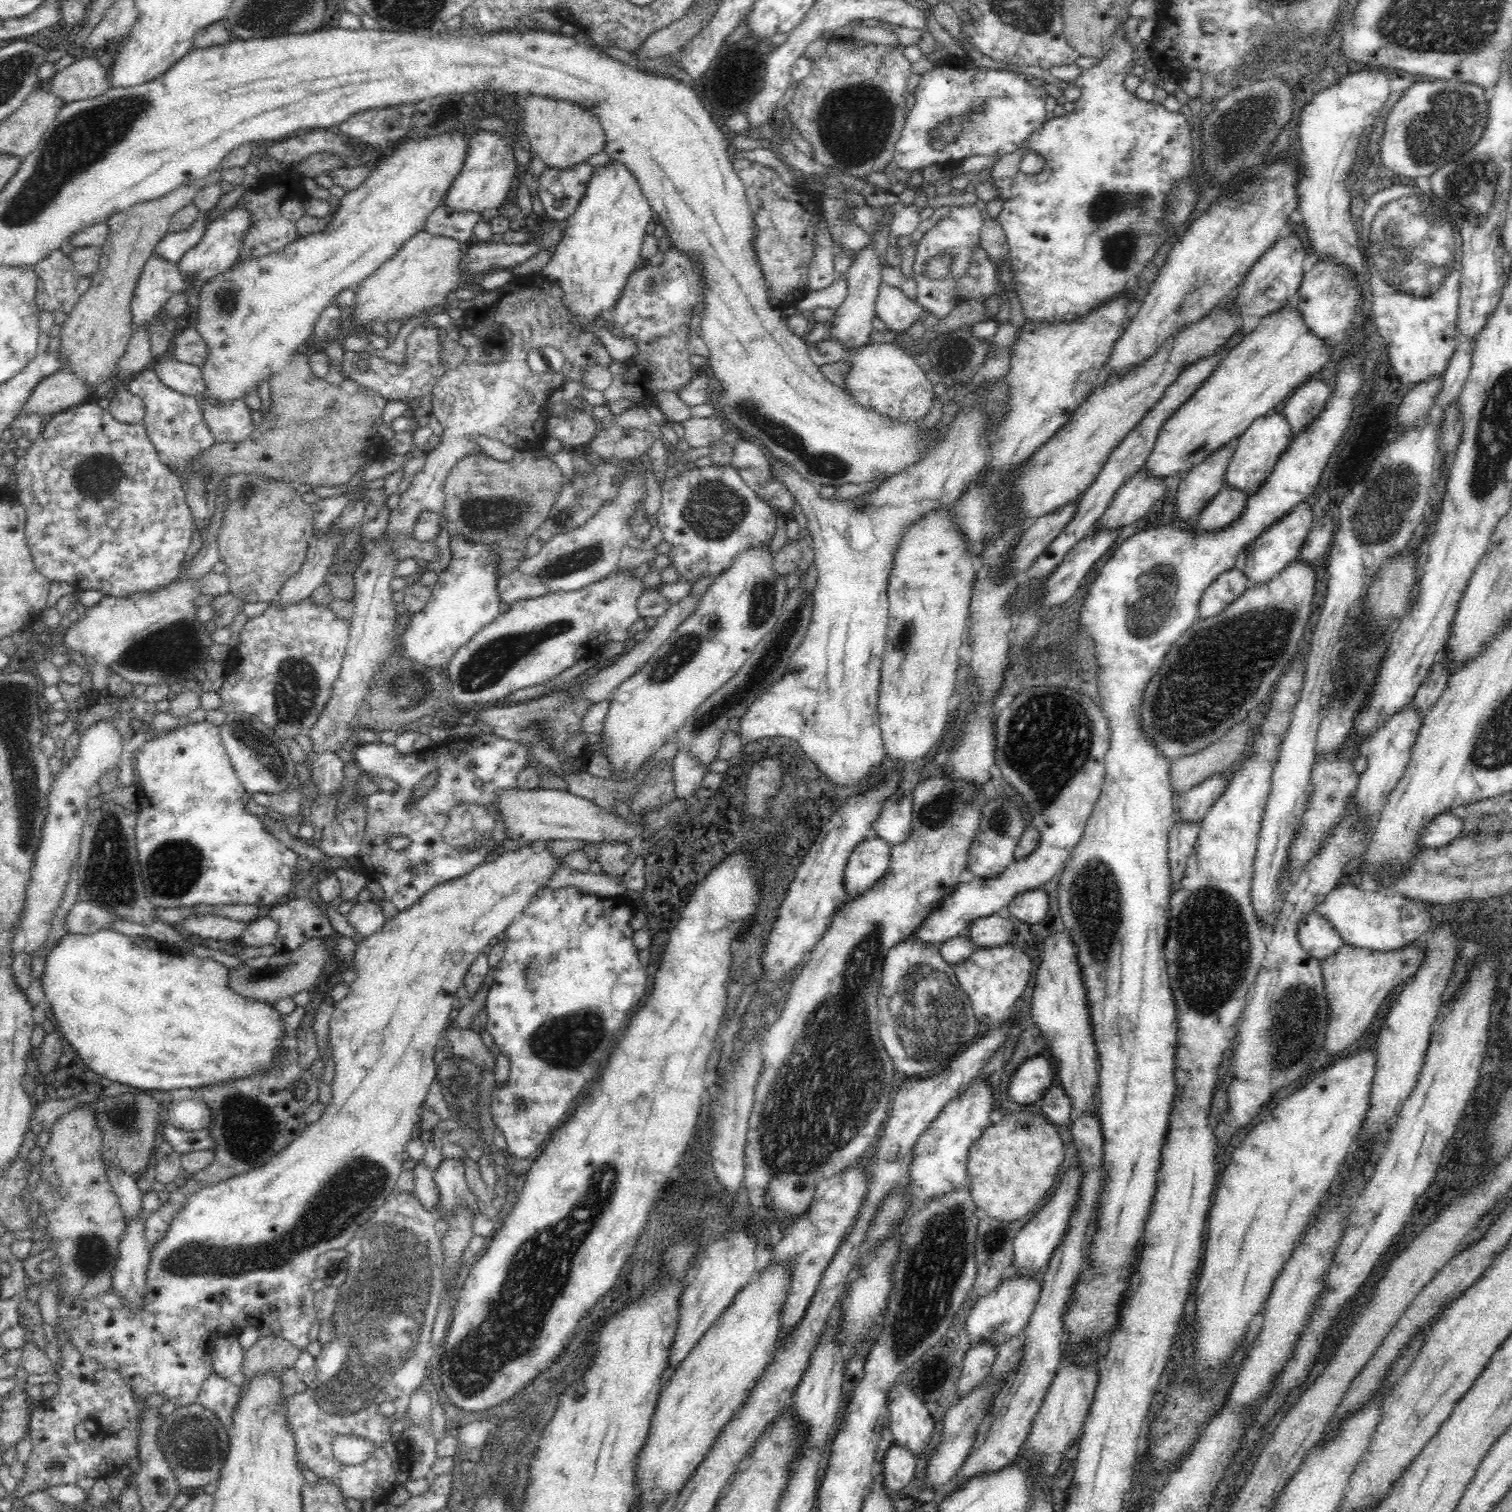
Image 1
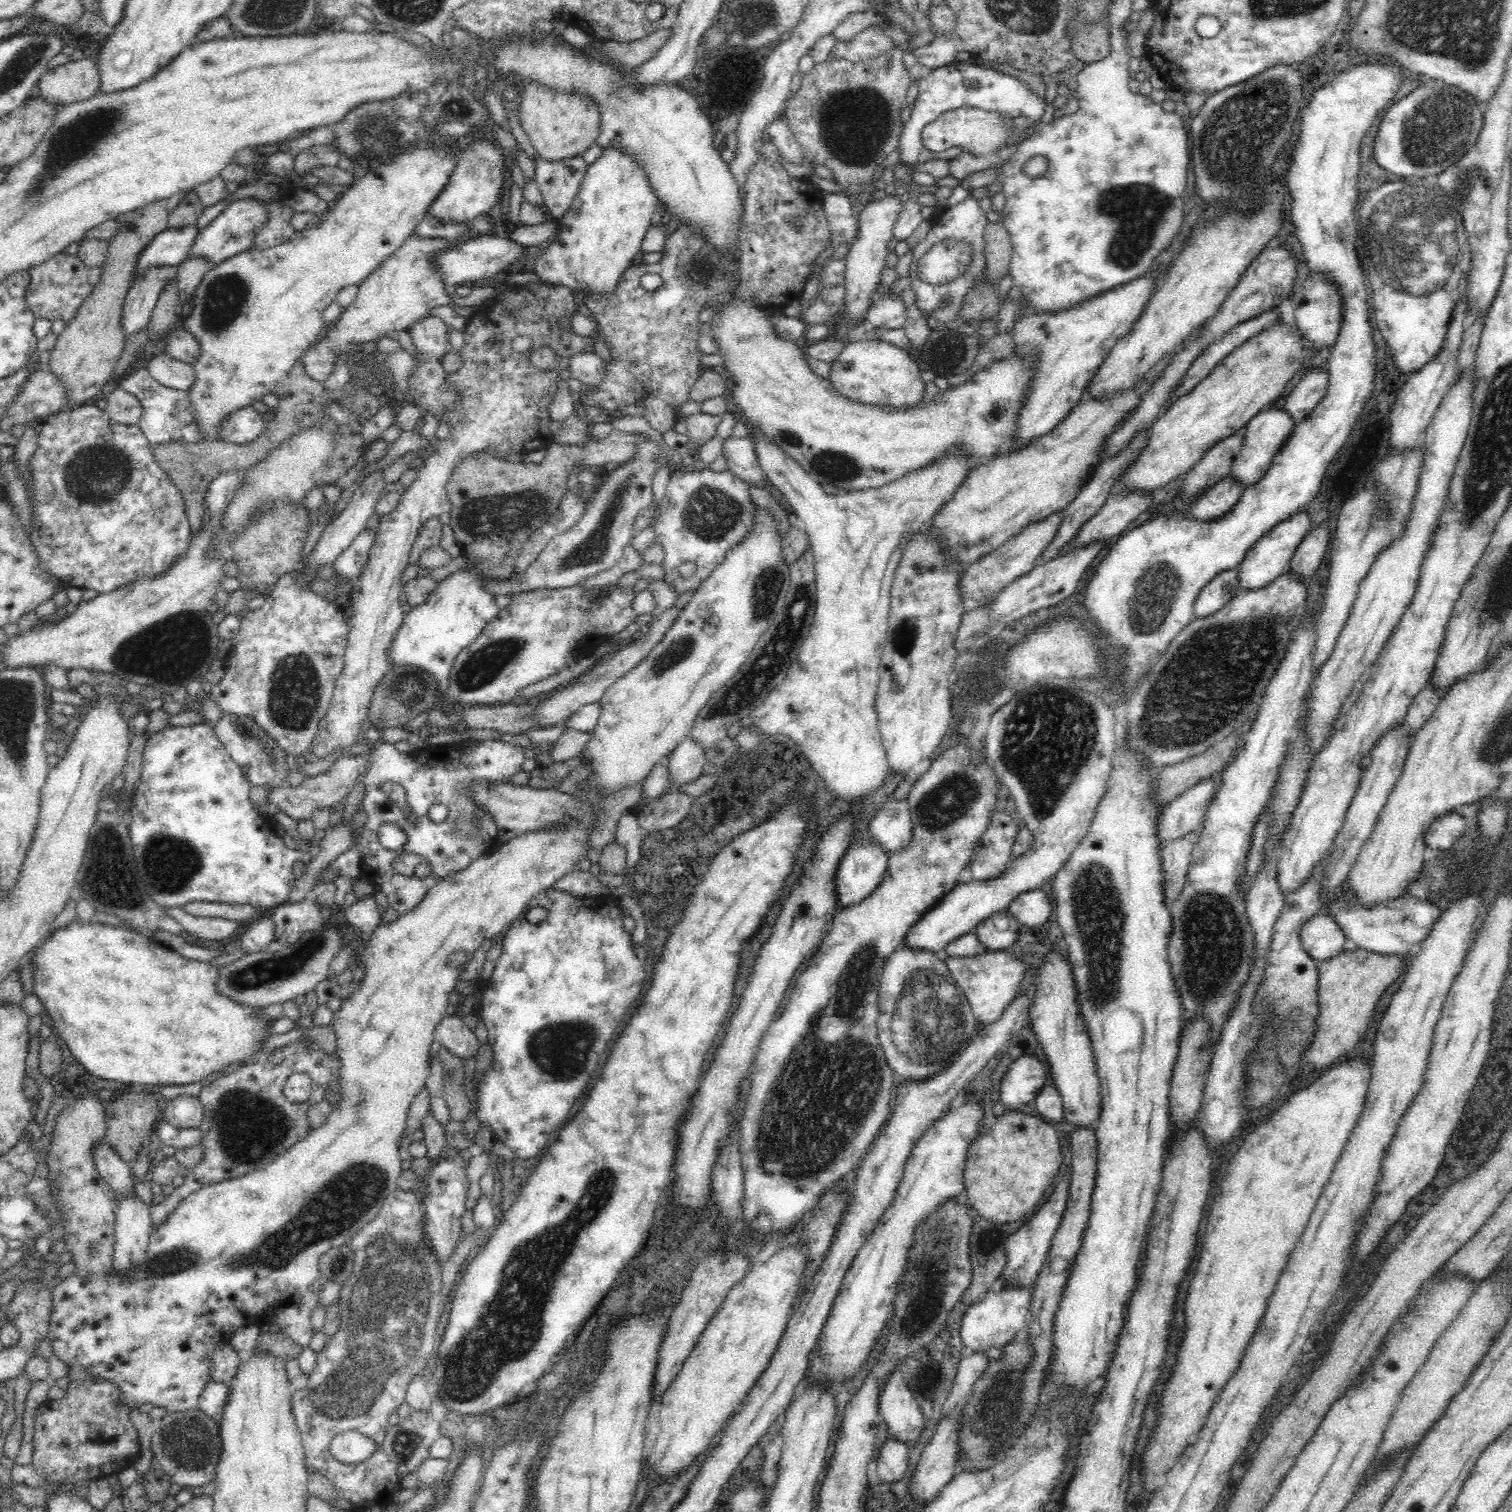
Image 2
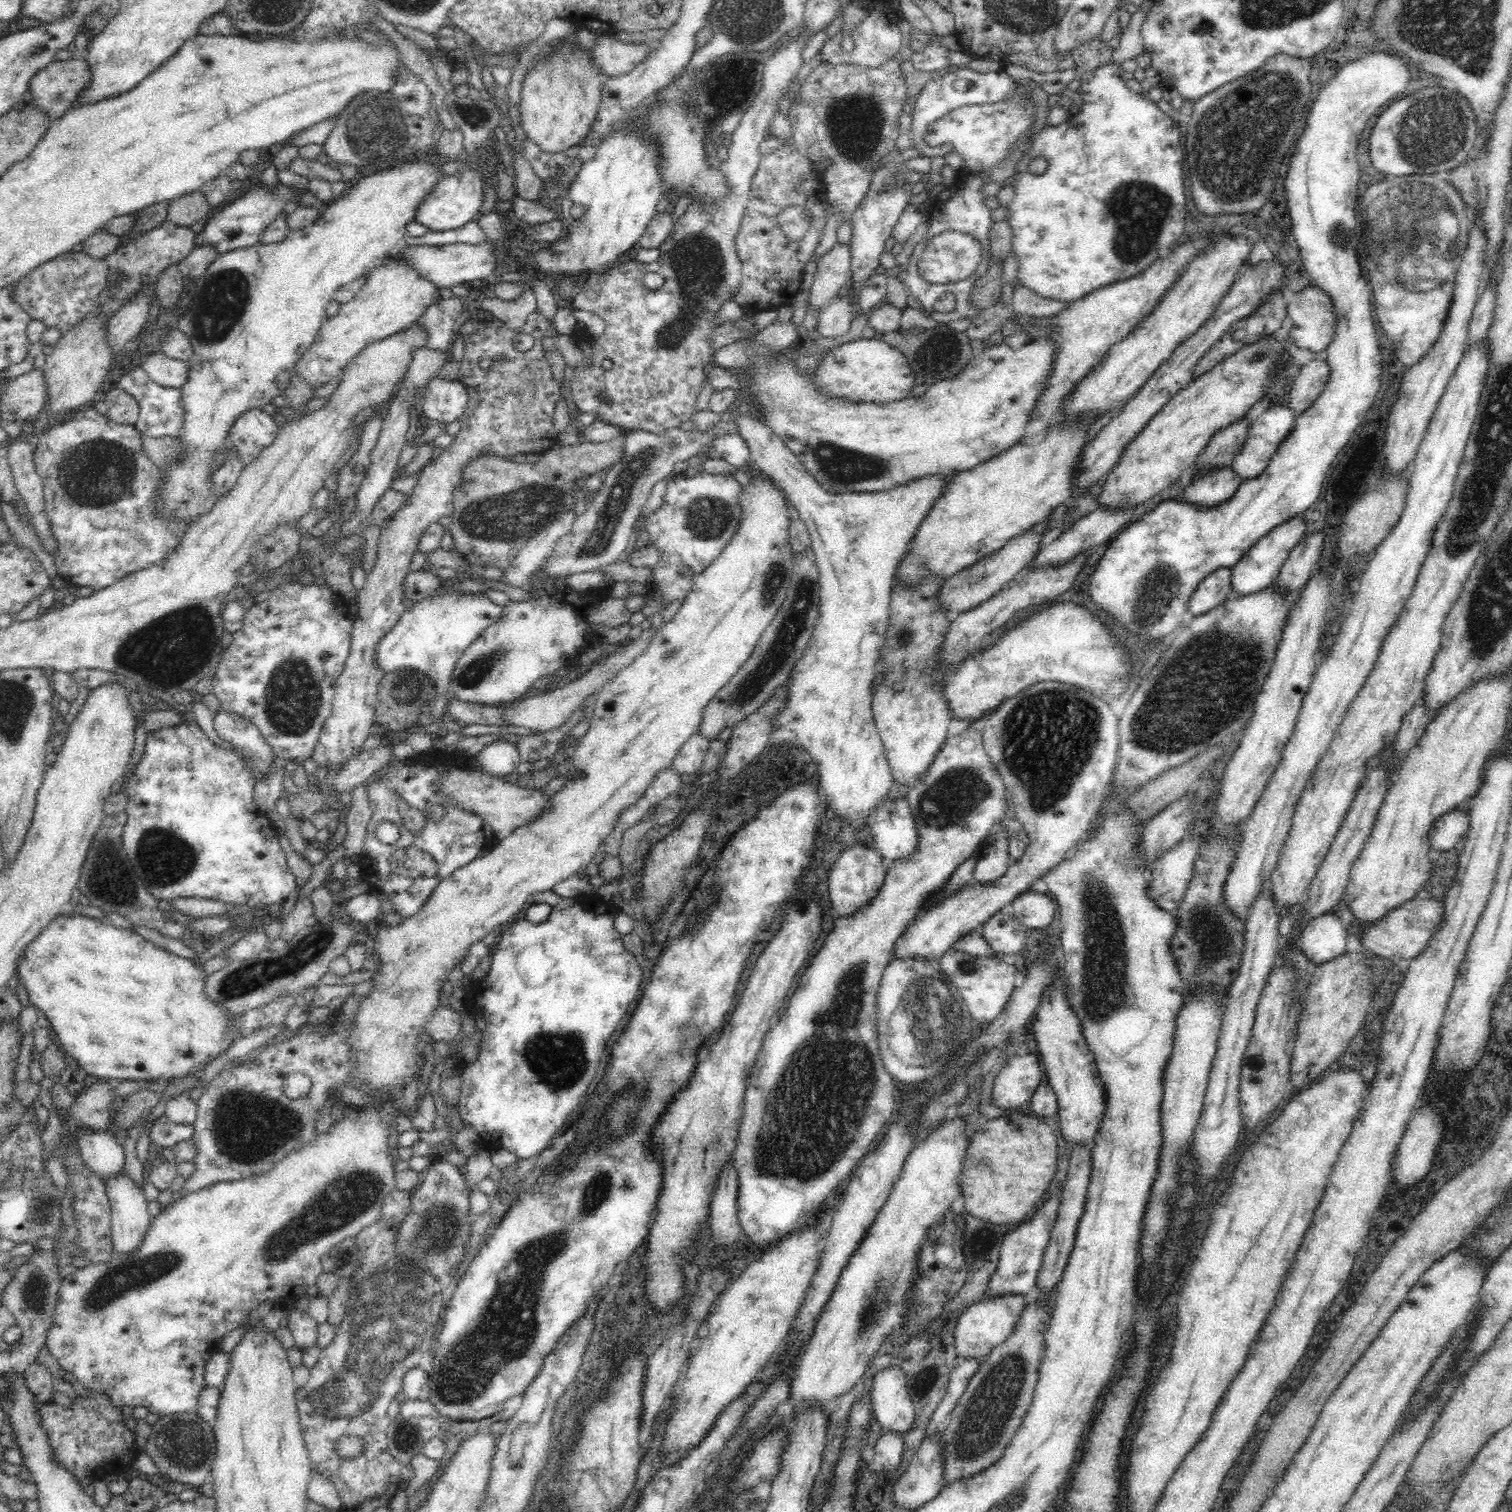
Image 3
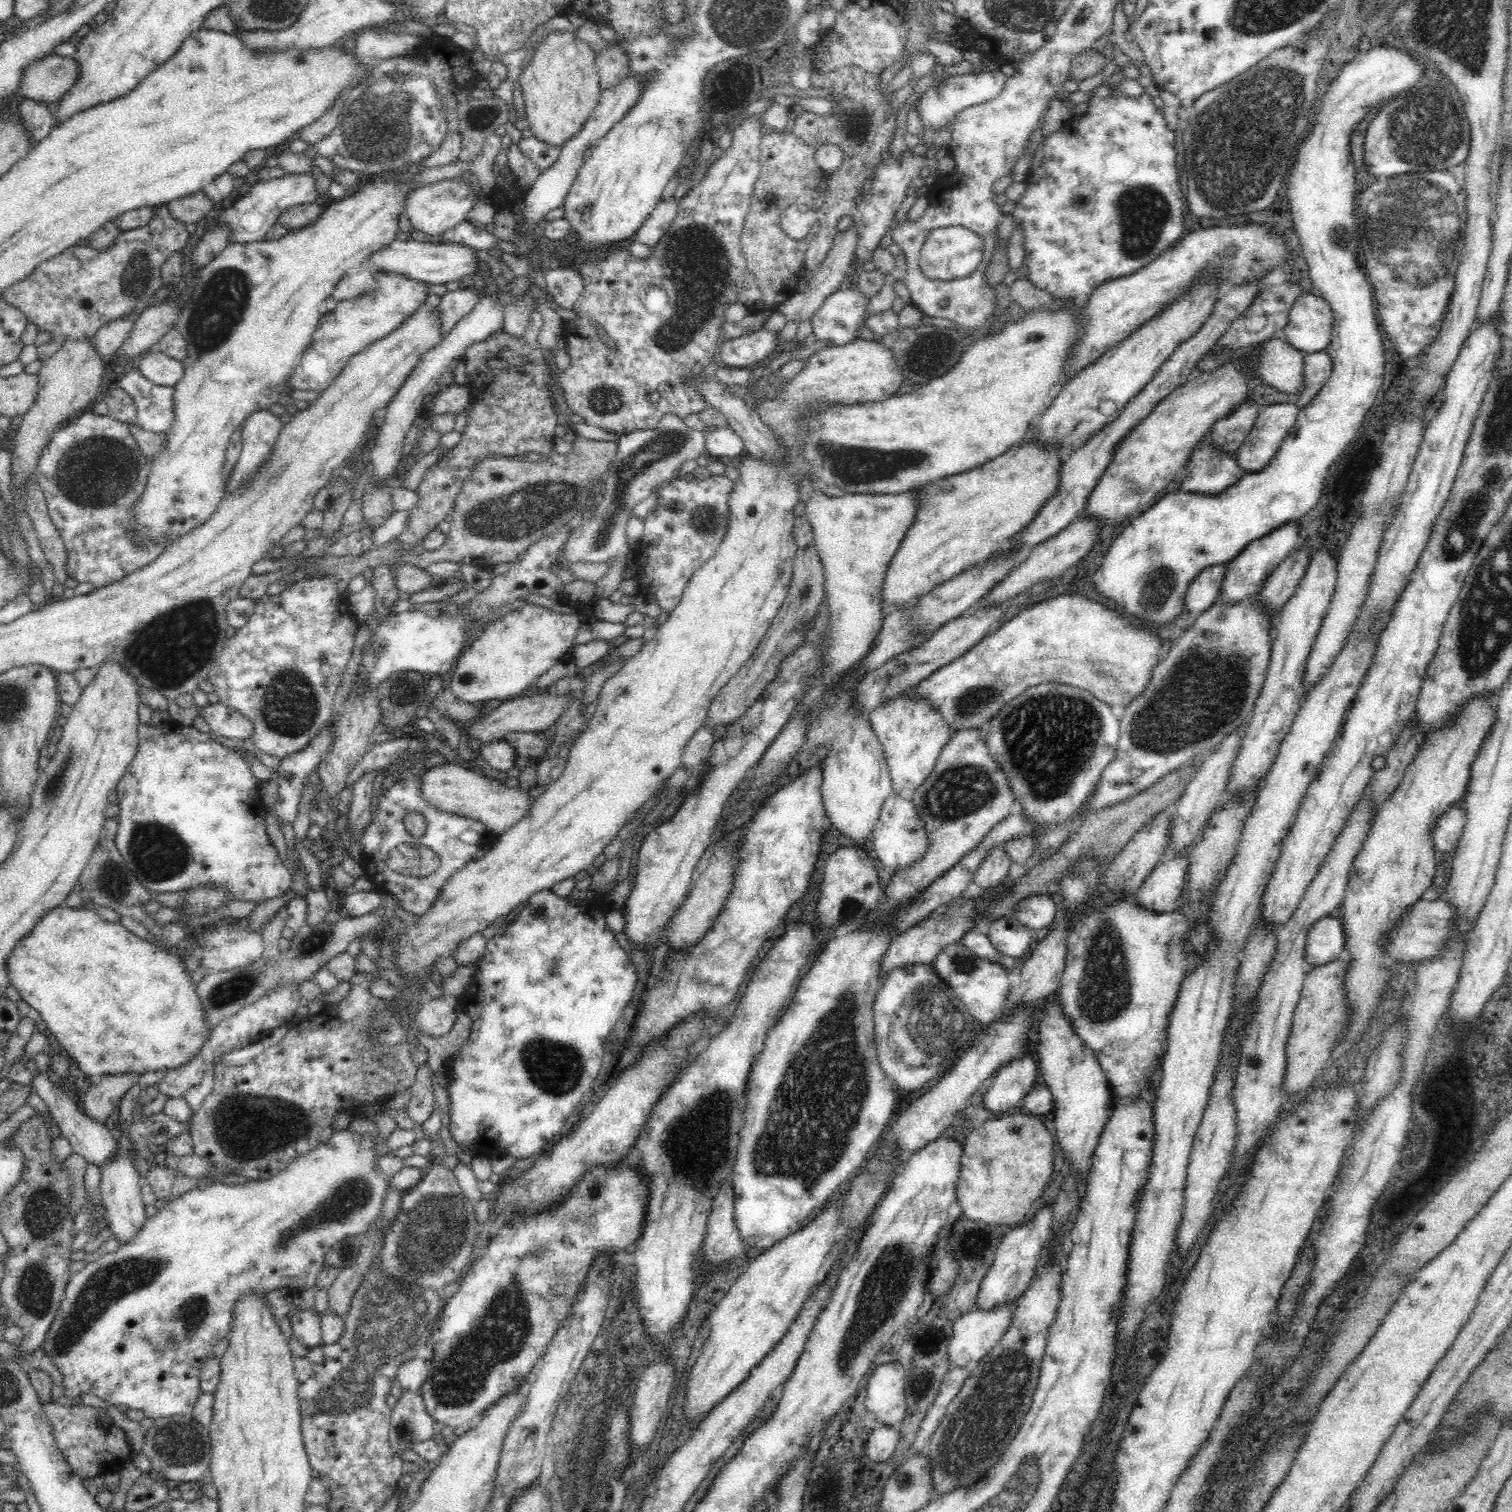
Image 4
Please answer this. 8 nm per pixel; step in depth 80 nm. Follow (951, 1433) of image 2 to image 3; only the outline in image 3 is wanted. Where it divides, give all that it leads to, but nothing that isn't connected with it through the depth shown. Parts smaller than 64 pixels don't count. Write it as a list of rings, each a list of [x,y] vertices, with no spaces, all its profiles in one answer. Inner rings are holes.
[[[924,1440],[920,1448],[912,1455],[906,1470],[898,1476],[894,1482],[893,1502],[896,1506],[906,1508],[910,1511],[930,1502],[938,1496],[943,1489],[942,1482],[942,1449],[940,1443],[934,1440]]]

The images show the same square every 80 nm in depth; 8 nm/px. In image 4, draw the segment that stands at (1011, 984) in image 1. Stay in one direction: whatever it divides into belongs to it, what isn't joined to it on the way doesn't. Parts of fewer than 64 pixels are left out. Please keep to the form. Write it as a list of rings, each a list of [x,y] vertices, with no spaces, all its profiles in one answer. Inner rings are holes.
[[[960,941],[944,948],[931,965],[934,973],[950,986],[951,991],[959,998],[959,1003],[963,1004],[978,1022],[983,1025],[990,1024],[1001,1014],[1008,994],[1008,970],[1002,965],[976,956]]]

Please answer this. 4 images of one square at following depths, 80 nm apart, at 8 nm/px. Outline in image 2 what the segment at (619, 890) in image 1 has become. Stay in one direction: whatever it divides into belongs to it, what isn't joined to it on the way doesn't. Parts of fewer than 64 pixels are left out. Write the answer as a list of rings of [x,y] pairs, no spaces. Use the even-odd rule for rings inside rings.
[[[574,870],[570,874],[560,878],[553,886],[553,889],[573,896],[603,897],[611,893],[611,890],[602,886],[596,876],[592,876],[589,871]]]

